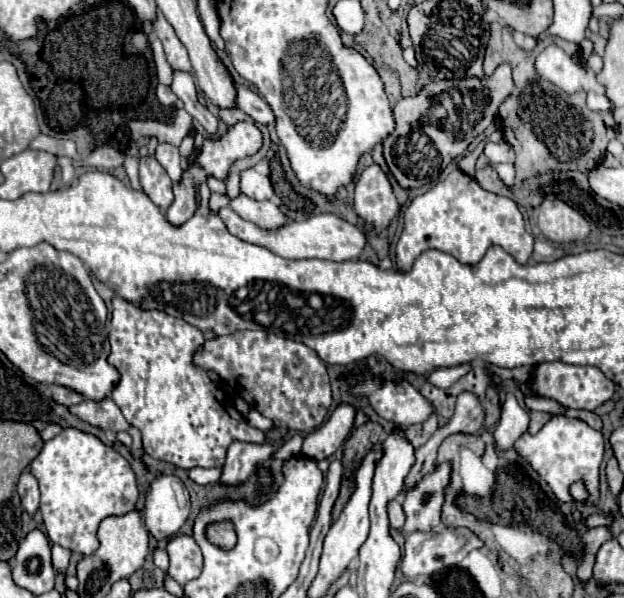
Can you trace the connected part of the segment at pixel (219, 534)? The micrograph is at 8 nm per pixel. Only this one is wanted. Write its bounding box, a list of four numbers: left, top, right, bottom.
[208,522,236,548]

